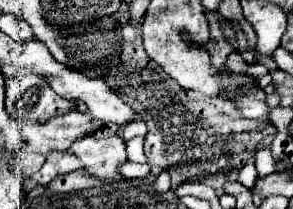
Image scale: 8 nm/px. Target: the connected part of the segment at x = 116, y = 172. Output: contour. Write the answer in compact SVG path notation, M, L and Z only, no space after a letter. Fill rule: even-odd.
M86 135L74 141L70 151L82 161L82 171L100 181L122 181L120 167L126 163L126 147L118 135L96 139Z

